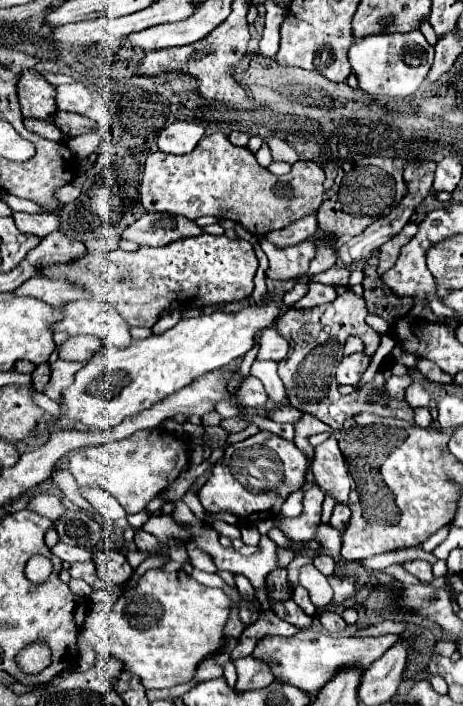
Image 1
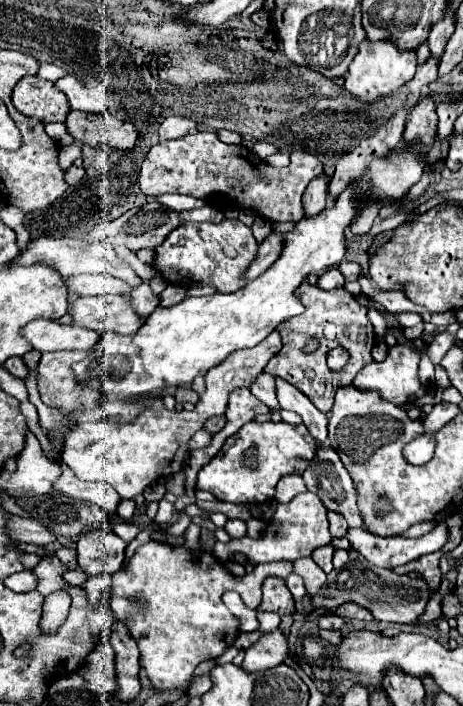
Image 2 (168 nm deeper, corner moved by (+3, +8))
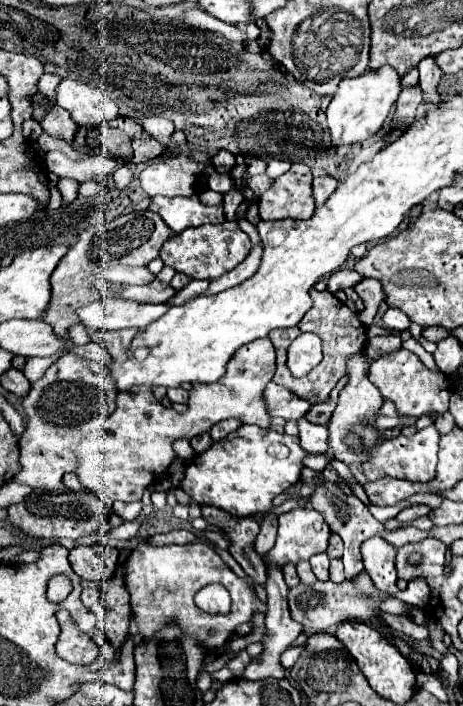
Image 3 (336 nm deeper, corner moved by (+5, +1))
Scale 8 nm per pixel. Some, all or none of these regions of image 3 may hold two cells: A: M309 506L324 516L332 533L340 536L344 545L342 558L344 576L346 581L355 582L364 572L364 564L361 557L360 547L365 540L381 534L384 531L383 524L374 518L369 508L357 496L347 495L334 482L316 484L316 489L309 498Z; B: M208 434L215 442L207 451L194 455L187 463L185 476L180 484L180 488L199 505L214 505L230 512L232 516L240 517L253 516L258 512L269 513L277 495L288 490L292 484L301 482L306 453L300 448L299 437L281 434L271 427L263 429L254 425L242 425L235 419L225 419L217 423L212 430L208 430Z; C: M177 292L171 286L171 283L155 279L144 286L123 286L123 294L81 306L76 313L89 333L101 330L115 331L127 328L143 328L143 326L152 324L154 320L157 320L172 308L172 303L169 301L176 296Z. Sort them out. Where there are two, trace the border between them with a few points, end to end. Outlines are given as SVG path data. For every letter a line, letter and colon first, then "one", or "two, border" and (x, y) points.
A: one
B: two, border (242, 425), (231, 431), (221, 441), (215, 442)
C: two, border (118, 296), (137, 301), (168, 302)

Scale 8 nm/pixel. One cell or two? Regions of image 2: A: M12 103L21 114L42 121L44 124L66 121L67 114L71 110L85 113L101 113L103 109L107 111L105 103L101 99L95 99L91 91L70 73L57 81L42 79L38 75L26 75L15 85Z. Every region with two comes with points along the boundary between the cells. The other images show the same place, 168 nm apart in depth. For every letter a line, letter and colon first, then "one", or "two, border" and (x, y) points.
A: two, border (54, 81), (54, 84), (66, 97), (68, 106), (71, 109)

